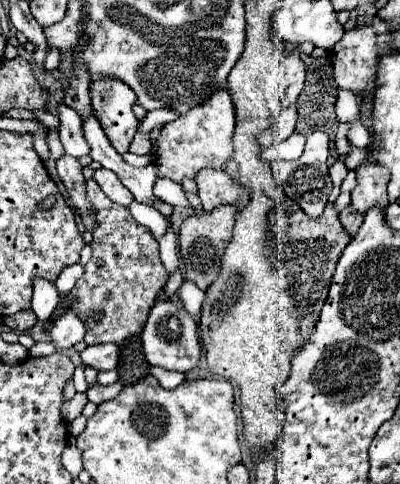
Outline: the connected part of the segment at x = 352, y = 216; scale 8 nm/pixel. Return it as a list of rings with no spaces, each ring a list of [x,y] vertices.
[[[347,207],[347,209],[343,209],[343,211],[341,211],[341,223],[345,225],[347,233],[353,237],[353,235],[357,233],[359,225],[363,223],[363,215],[361,215],[359,211],[355,211],[353,207]]]

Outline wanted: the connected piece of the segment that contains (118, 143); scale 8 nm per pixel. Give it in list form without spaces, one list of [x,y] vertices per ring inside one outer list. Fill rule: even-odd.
[[[103,77],[89,83],[89,93],[93,113],[111,145],[117,153],[127,153],[139,125],[133,113],[133,105],[137,103],[133,89],[119,79]]]

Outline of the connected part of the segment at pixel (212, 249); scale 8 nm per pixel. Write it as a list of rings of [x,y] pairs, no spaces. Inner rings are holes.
[[[221,205],[213,213],[203,213],[199,217],[191,215],[189,219],[183,221],[179,229],[179,251],[185,263],[185,277],[197,283],[197,287],[203,291],[217,279],[223,253],[231,243],[233,223],[235,223],[235,209],[231,205]]]

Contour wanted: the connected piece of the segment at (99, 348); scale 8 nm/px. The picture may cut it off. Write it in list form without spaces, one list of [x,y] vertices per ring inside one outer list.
[[[115,343],[91,345],[85,351],[81,351],[81,361],[83,365],[93,367],[97,371],[111,371],[117,367],[117,345]]]

